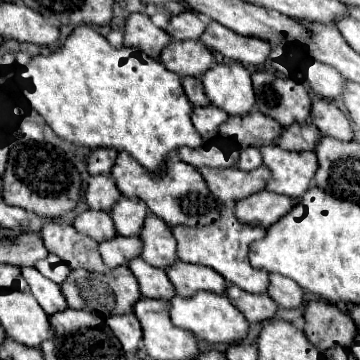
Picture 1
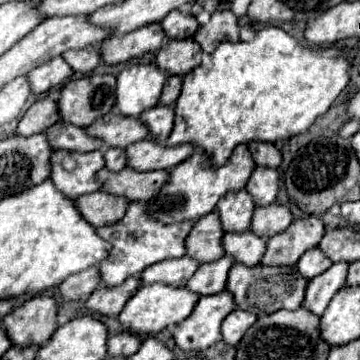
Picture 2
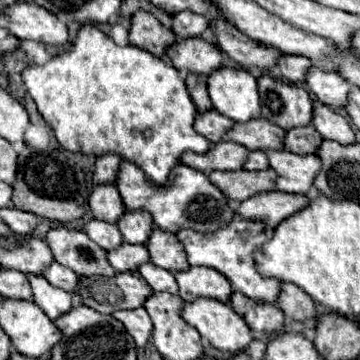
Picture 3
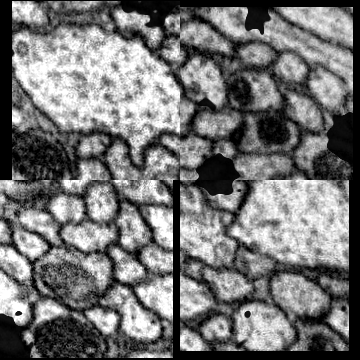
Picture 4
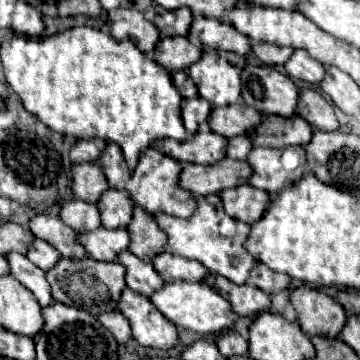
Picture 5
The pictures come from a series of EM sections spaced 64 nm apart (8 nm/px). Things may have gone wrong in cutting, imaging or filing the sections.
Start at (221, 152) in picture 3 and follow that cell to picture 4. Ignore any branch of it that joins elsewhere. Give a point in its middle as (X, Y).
(190, 152)

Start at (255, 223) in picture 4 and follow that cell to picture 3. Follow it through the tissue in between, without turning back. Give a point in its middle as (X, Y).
(341, 254)

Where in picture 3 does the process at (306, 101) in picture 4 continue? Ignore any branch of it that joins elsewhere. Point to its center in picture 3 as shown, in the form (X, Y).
(332, 126)

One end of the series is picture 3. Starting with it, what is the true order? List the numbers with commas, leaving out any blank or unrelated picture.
3, 1, 2, 5, 4

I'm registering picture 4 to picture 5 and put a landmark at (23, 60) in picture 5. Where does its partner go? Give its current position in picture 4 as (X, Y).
(34, 60)

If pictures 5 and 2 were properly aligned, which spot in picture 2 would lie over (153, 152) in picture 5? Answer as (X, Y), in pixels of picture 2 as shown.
(208, 150)

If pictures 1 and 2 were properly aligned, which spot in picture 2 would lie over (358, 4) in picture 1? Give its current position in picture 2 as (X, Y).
(1, 6)

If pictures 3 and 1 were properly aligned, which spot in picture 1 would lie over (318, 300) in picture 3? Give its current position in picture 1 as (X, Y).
(312, 295)

